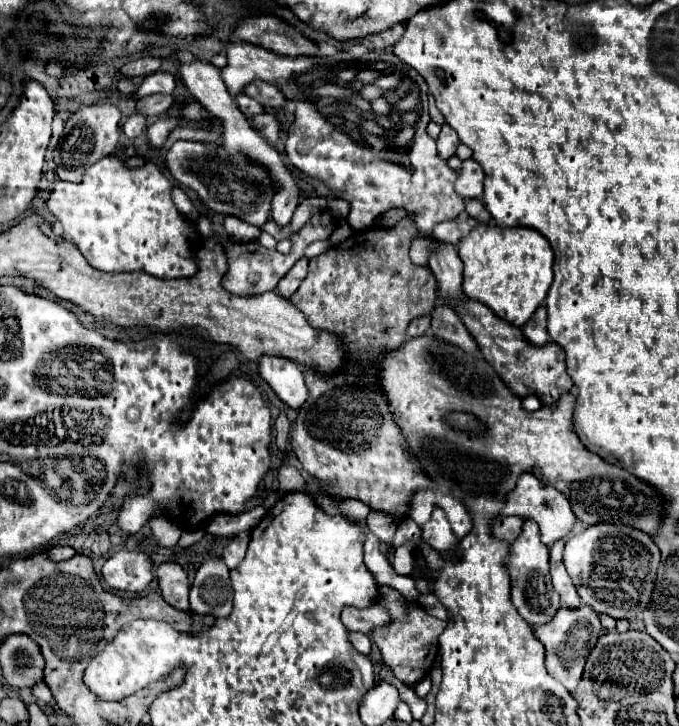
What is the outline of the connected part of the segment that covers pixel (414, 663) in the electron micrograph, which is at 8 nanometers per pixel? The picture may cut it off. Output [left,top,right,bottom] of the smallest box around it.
[371,587,445,685]

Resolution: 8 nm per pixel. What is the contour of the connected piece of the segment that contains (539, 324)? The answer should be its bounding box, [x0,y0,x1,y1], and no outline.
[523,305,549,345]

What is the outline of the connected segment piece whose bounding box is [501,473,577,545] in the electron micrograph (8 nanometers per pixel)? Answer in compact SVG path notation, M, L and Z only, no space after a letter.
M523 473L517 481L517 487L505 495L505 507L501 509L501 515L519 515L519 517L533 519L539 525L541 541L545 545L551 545L559 539L565 539L571 533L573 525L577 523L577 517L575 517L575 513L567 501L567 497L561 491L557 491L555 487L541 483L531 473Z

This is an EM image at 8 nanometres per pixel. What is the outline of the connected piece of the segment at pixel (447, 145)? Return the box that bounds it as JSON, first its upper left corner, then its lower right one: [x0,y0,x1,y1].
[437,123,459,159]

